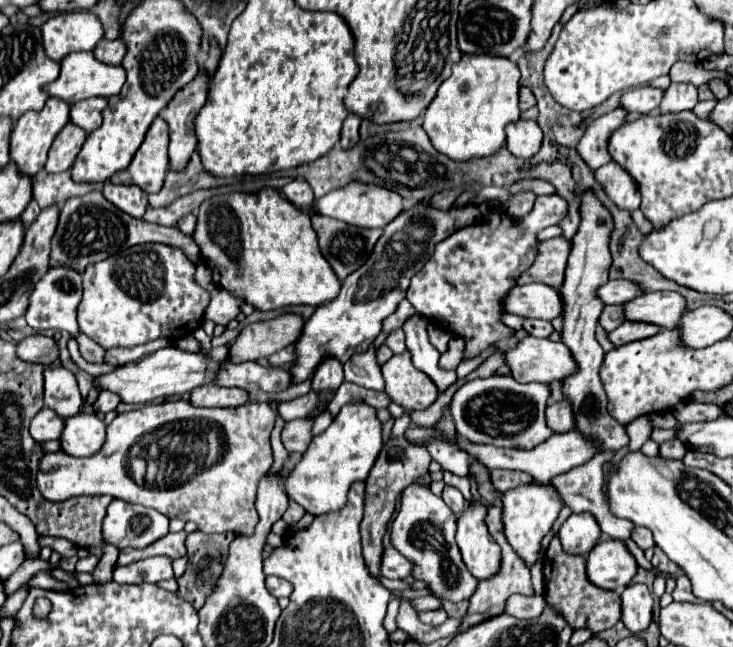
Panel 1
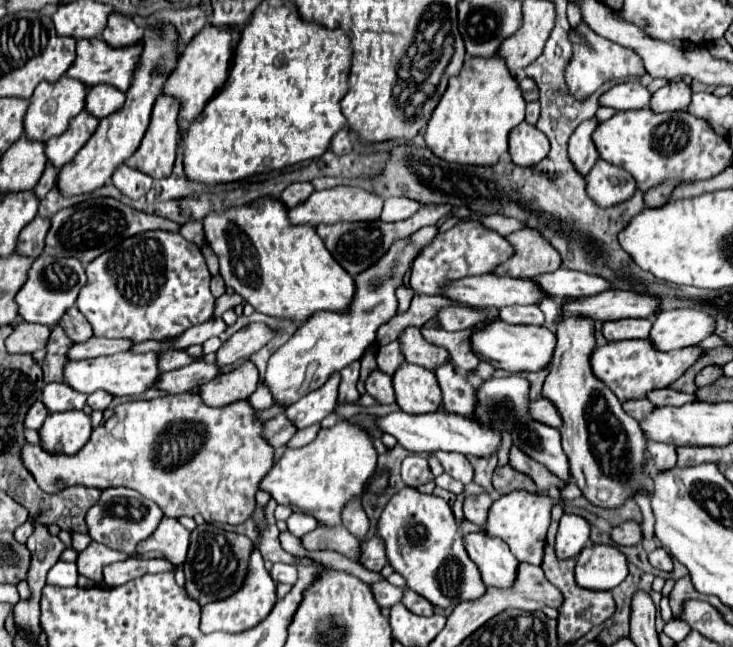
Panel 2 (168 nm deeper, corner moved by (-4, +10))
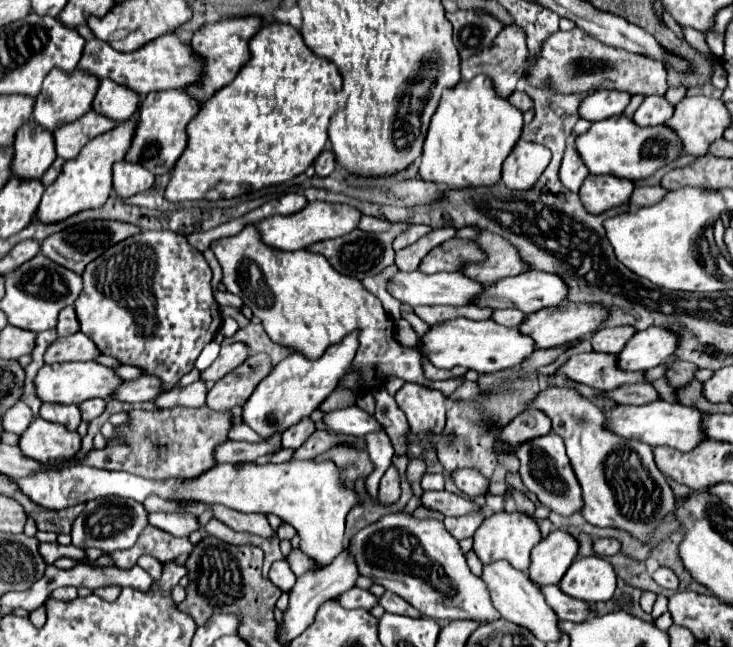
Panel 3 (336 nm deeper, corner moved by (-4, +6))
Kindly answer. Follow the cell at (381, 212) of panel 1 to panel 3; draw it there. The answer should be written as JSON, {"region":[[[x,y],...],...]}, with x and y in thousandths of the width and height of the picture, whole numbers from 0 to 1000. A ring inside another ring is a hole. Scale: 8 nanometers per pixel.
{"region":[[[422,312],[411,328],[400,331],[400,334],[367,334],[367,337],[359,337],[356,343],[351,343],[348,349],[356,362],[356,371],[362,371],[362,380],[386,386],[386,389],[400,389],[400,386],[419,383],[430,374],[462,368],[462,365],[482,359],[490,346],[490,337],[492,337],[492,328],[473,315]]]}

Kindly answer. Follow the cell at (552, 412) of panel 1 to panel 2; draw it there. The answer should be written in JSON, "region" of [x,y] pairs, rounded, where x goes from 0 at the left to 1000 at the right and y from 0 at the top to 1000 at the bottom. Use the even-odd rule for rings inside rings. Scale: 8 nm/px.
{"region":[[[735,615],[735,618],[724,621],[724,643],[746,658],[754,658],[754,662],[765,658],[765,643],[760,643],[760,631],[754,631],[752,618]]]}

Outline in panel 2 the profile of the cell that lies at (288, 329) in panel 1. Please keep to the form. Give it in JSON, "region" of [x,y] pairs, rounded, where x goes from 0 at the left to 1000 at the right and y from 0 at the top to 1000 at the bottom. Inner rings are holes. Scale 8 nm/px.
{"region":[[[351,498],[351,501],[340,501],[334,507],[329,507],[326,513],[321,513],[299,541],[296,541],[296,560],[302,566],[312,566],[318,560],[323,560],[326,553],[342,550],[351,541],[356,541],[378,513],[370,510],[364,501]]]}

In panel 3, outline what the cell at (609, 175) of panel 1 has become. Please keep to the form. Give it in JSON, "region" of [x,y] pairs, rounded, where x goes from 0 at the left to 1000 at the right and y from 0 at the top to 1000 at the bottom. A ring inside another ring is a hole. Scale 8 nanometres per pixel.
{"region":[[[801,272],[790,291],[790,306],[804,331],[820,331],[836,318],[855,315],[866,284],[842,272]]]}

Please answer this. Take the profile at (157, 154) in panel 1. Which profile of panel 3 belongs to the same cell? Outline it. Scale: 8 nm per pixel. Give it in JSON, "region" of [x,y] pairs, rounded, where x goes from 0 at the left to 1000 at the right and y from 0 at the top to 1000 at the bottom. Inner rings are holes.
{"region":[[[231,139],[231,142],[206,142],[190,164],[187,173],[187,198],[181,210],[181,223],[171,238],[171,247],[192,253],[209,269],[228,269],[236,263],[241,244],[250,238],[255,226],[255,192],[271,173],[274,161],[261,151],[252,139]]]}

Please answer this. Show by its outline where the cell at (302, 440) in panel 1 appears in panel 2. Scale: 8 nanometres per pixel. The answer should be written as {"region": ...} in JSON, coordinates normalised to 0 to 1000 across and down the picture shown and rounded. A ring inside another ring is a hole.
{"region":[[[381,640],[370,649],[364,649],[364,655],[362,655],[362,677],[375,692],[389,689],[400,677],[402,668],[405,668],[405,662],[389,640]]]}

